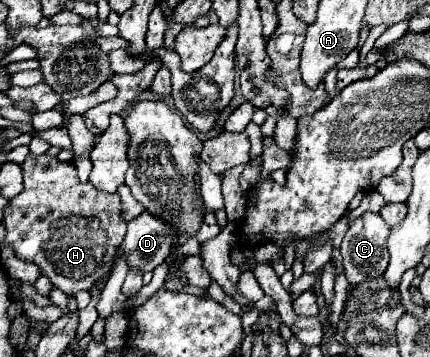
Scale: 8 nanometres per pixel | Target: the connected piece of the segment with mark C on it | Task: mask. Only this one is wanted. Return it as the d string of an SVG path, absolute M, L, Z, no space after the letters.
M364 213L350 223L350 227L344 235L344 241L340 245L342 265L344 265L344 273L346 273L346 279L350 281L350 285L358 285L370 277L380 277L386 271L388 235L390 235L390 227L384 223L380 213Z

